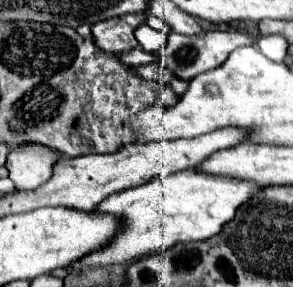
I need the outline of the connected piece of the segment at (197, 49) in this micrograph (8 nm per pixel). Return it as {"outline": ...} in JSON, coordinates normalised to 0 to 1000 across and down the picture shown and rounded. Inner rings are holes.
{"outline":[[[693,105],[686,118],[666,118],[666,125],[625,125],[625,118],[590,111],[584,132],[577,132],[570,167],[543,188],[543,202],[549,202],[549,223],[570,230],[597,265],[611,265],[611,272],[625,272],[625,279],[659,279],[672,258],[754,230],[754,223],[782,202],[782,188],[788,188],[802,167],[857,160],[857,153],[870,153],[877,139],[884,139],[884,125],[863,125],[863,118],[850,118],[850,111]]]}

